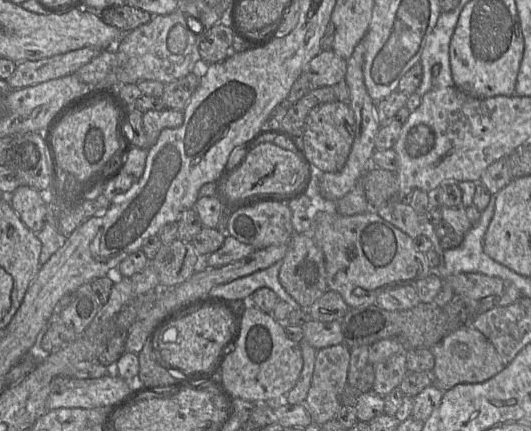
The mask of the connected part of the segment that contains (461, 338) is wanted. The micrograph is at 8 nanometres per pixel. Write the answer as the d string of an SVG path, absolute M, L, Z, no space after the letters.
M472 326L462 327L447 334L430 350L435 359L432 370L433 384L444 392L458 384L482 383L504 368L491 342Z

